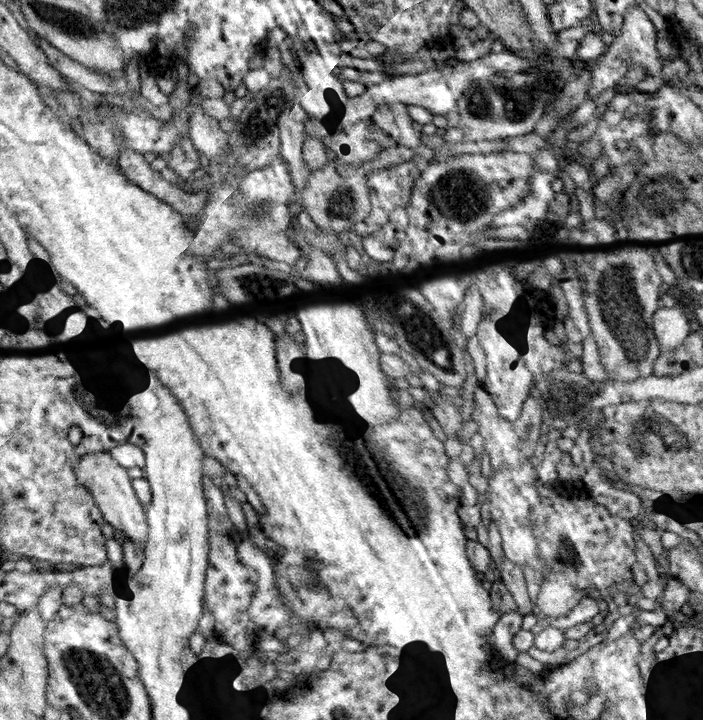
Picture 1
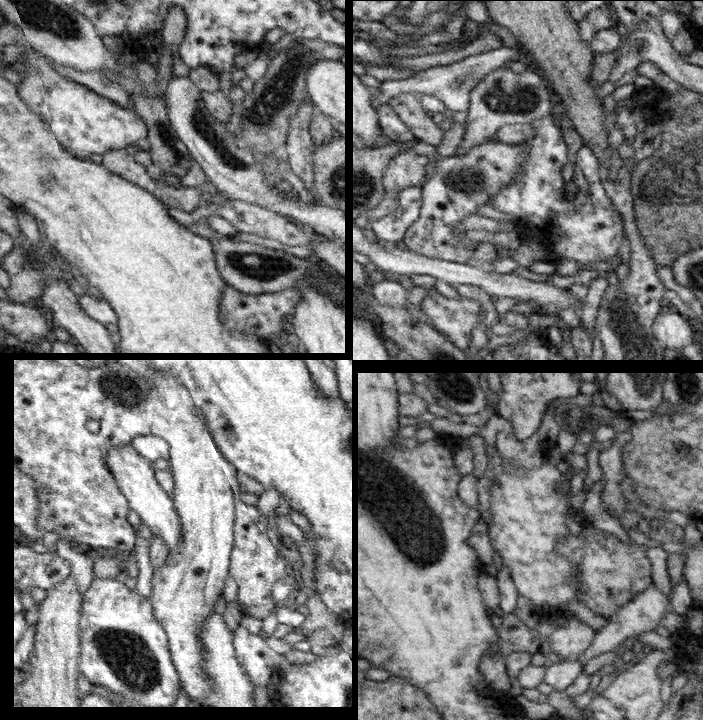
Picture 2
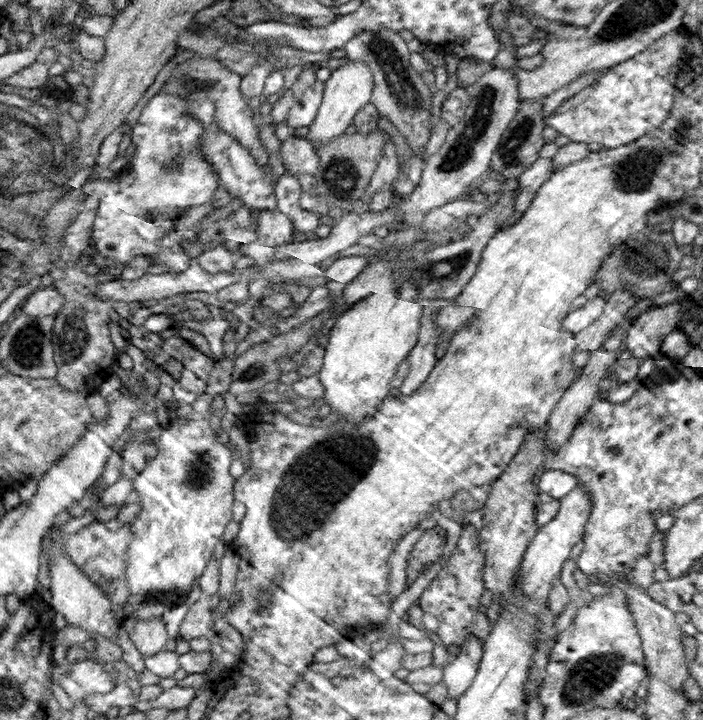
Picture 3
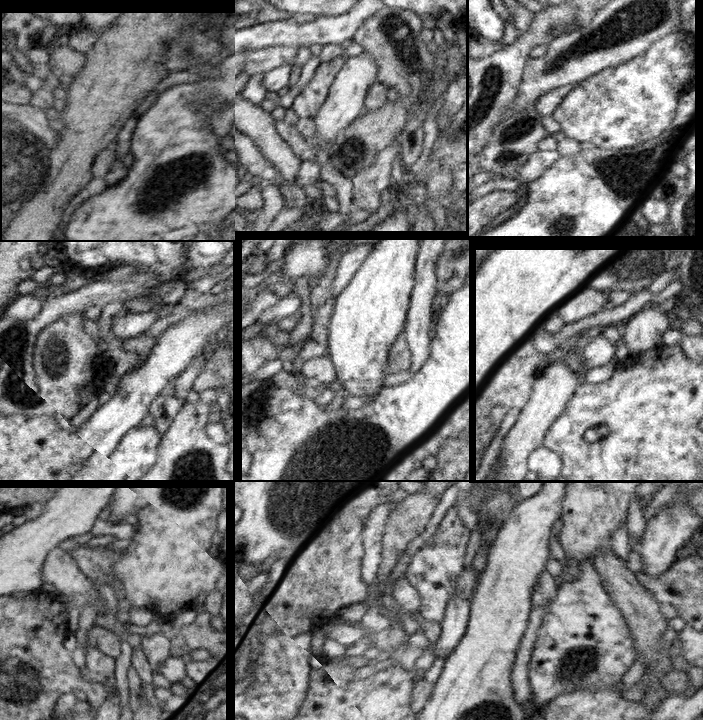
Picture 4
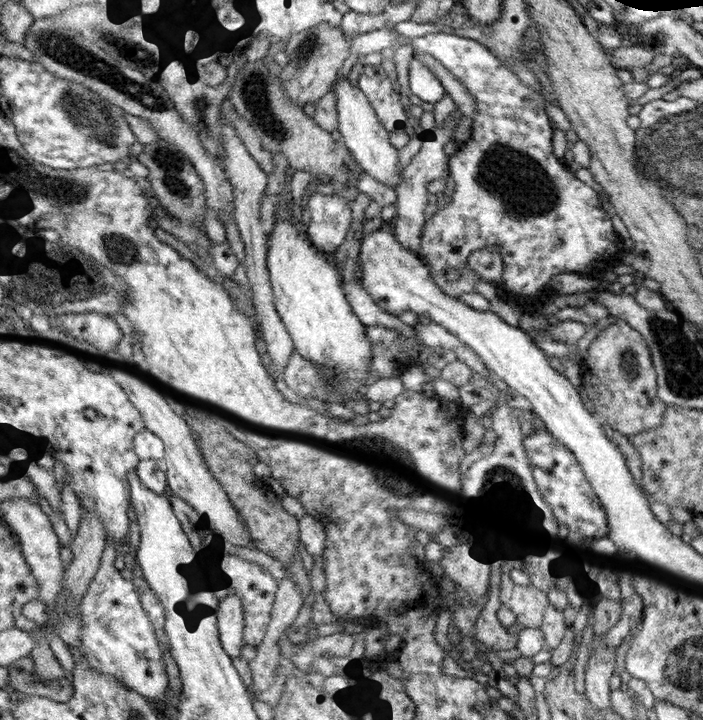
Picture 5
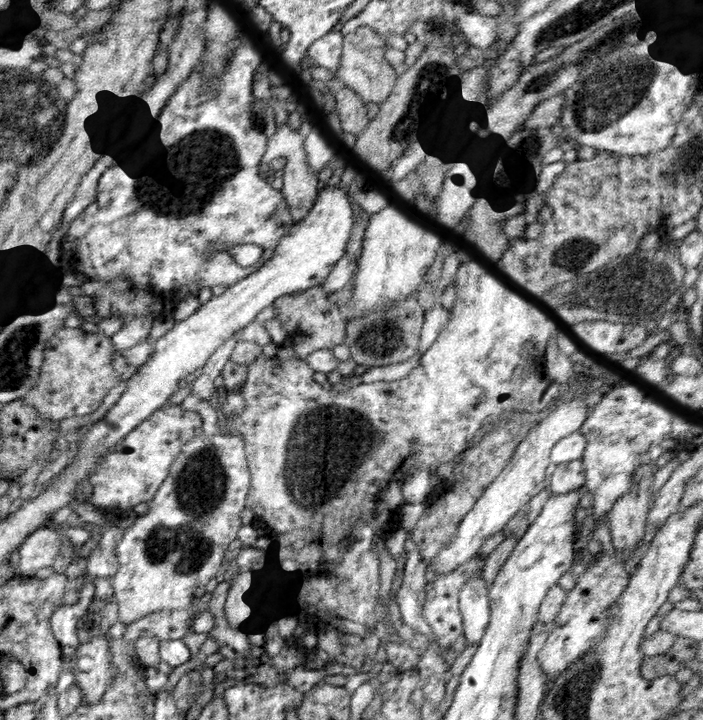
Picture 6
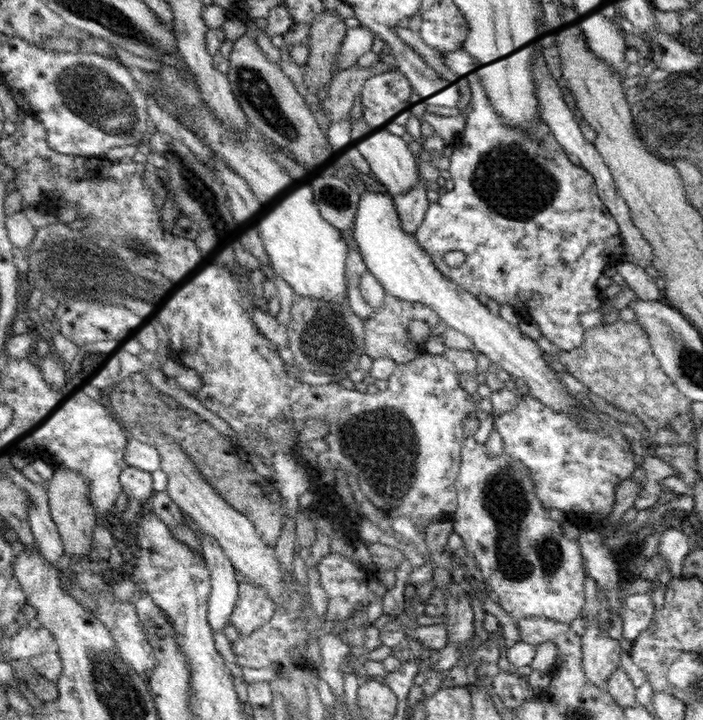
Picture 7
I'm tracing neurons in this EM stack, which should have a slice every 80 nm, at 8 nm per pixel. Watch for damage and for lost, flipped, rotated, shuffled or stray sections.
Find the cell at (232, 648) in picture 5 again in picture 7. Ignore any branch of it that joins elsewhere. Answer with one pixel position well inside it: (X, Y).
(222, 594)

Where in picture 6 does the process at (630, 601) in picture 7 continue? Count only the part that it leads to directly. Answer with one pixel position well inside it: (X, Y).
(65, 620)

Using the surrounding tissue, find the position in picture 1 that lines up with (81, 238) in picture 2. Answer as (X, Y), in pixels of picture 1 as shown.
(94, 263)

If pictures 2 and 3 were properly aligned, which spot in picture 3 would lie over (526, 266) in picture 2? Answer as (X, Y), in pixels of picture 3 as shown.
(187, 259)

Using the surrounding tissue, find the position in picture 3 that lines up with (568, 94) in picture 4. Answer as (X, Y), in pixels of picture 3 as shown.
(567, 97)

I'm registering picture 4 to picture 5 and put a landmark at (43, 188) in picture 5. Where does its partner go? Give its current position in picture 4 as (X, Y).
(646, 166)

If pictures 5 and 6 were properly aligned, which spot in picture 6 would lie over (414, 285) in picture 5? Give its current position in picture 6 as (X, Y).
(291, 259)

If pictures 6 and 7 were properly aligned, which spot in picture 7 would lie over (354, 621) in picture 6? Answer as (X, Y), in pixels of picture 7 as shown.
(344, 620)

